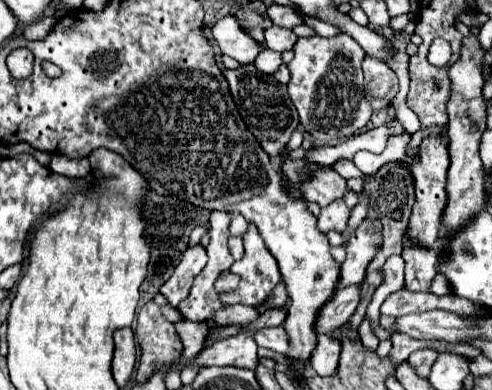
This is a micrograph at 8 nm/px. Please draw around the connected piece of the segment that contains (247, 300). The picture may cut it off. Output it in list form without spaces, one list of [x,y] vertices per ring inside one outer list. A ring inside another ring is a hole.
[[[255,224],[247,226],[247,232],[243,234],[243,246],[245,246],[245,254],[241,260],[233,262],[229,272],[239,276],[239,286],[231,292],[221,292],[219,300],[223,300],[223,306],[231,306],[231,304],[249,304],[249,306],[257,306],[261,302],[267,300],[267,296],[273,292],[273,288],[281,282],[281,272],[277,268],[277,262],[273,260],[271,252],[267,250],[259,230],[255,228]]]

